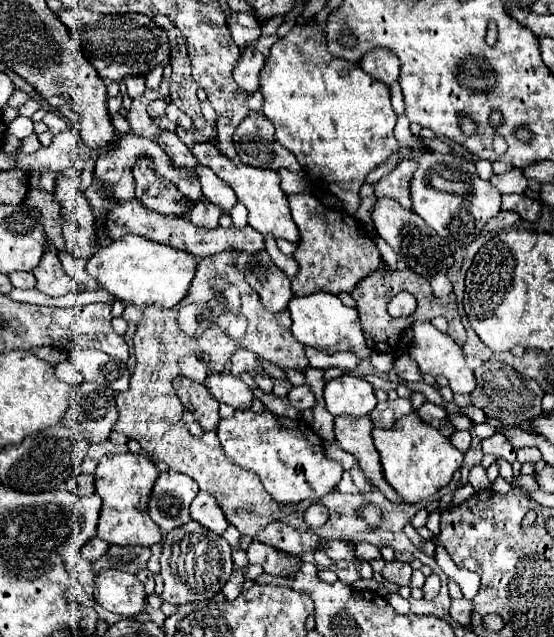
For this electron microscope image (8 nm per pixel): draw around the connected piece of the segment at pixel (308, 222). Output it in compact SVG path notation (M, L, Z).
M309 192L291 194L289 206L291 206L291 216L301 232L301 240L295 252L299 274L291 280L293 294L305 296L317 290L323 290L329 294L351 292L361 278L383 268L377 246L367 236L367 232L359 228L355 218L351 218L349 214L339 210L329 210Z

